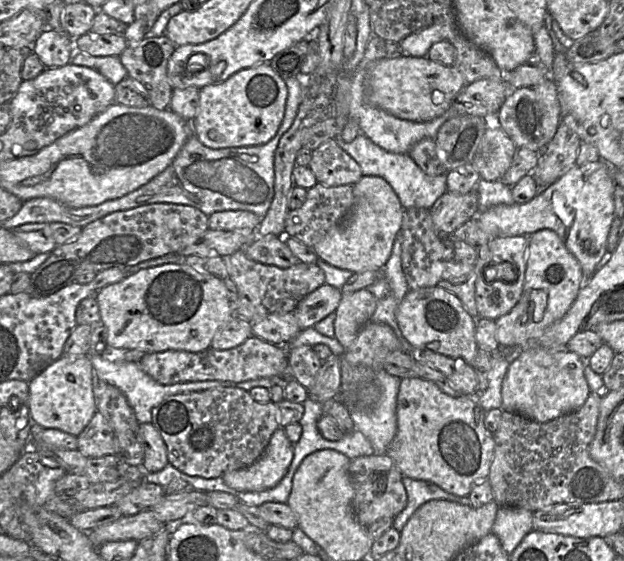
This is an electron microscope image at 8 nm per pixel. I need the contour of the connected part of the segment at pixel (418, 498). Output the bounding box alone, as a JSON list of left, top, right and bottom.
[391,476,472,533]

